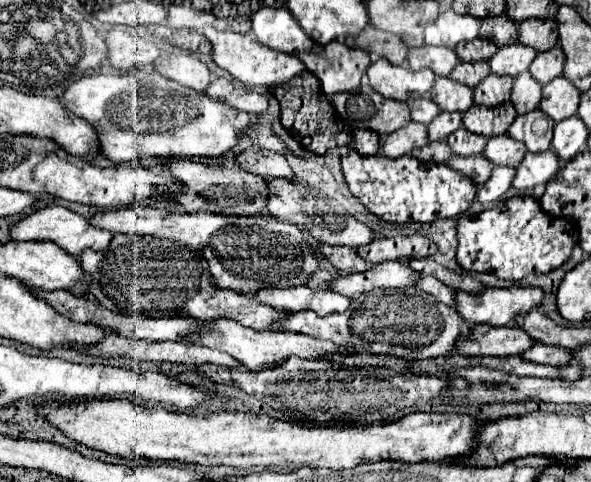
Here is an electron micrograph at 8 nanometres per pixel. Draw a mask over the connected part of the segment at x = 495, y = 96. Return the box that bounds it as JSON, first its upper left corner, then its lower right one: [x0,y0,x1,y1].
[473,74,513,106]

